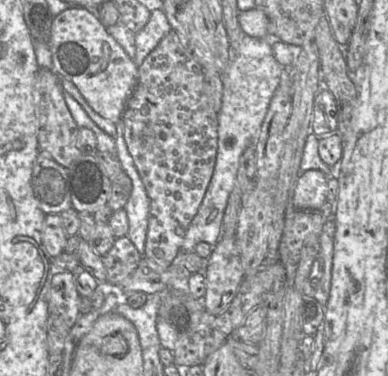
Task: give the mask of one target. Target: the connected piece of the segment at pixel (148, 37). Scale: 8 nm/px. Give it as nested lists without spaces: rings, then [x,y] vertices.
[[[162,8],[154,9],[146,26],[135,34],[136,56],[134,63],[137,67],[142,65],[145,58],[171,30],[164,10]]]

